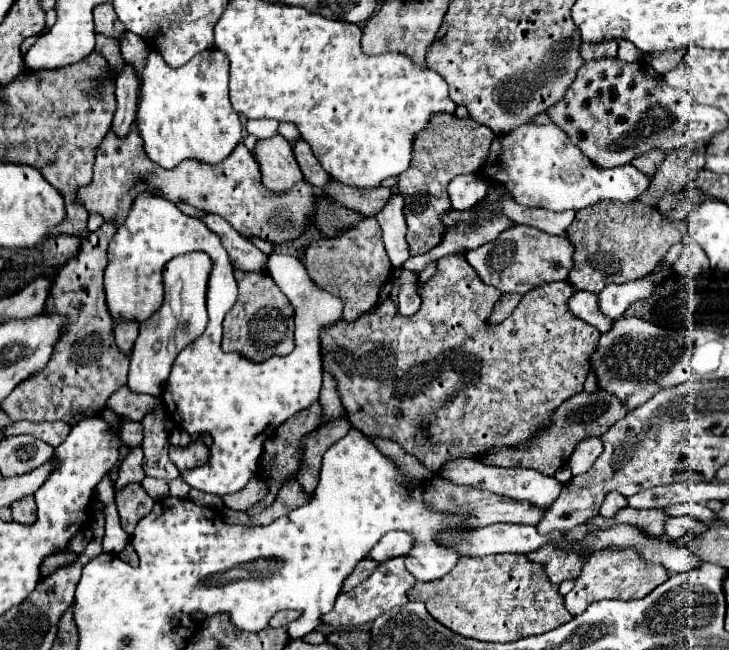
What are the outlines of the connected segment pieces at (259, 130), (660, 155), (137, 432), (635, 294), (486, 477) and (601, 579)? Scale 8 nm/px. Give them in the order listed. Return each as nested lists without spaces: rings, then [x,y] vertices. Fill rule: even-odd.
[[[256,119],[256,121],[246,123],[246,131],[254,135],[256,139],[268,139],[278,133],[278,125],[280,123],[276,119]]]
[[[652,149],[652,151],[648,151],[648,153],[642,153],[642,155],[634,157],[632,165],[634,165],[636,169],[640,169],[642,173],[646,173],[646,175],[654,175],[654,171],[656,171],[658,165],[662,163],[662,159],[664,159],[664,151],[662,151],[662,149]]]
[[[124,421],[120,427],[120,439],[128,447],[136,447],[142,443],[142,425],[134,421]]]
[[[672,267],[662,269],[652,279],[636,279],[622,285],[606,285],[600,293],[600,309],[610,319],[620,319],[626,307],[638,299],[650,297],[650,293],[656,289],[656,285],[672,273]]]
[[[454,459],[450,461],[440,477],[456,481],[456,485],[470,485],[470,487],[478,487],[478,489],[486,489],[504,497],[510,497],[514,501],[530,501],[538,507],[550,507],[552,501],[560,495],[562,491],[562,483],[556,481],[554,477],[542,475],[540,471],[534,469],[506,469],[506,467],[492,467],[486,465],[482,461],[472,461],[472,459]]]
[[[604,549],[584,561],[582,575],[576,579],[574,589],[564,597],[564,607],[572,615],[580,615],[598,599],[642,599],[668,579],[668,571],[660,565],[642,561],[634,549]]]

